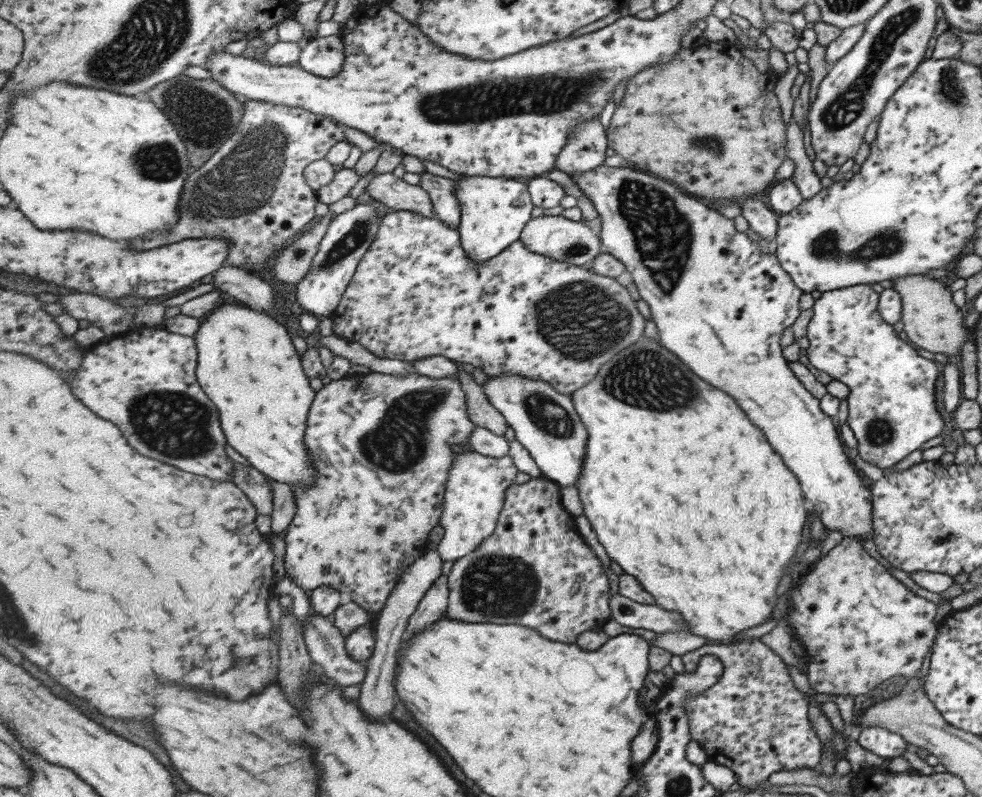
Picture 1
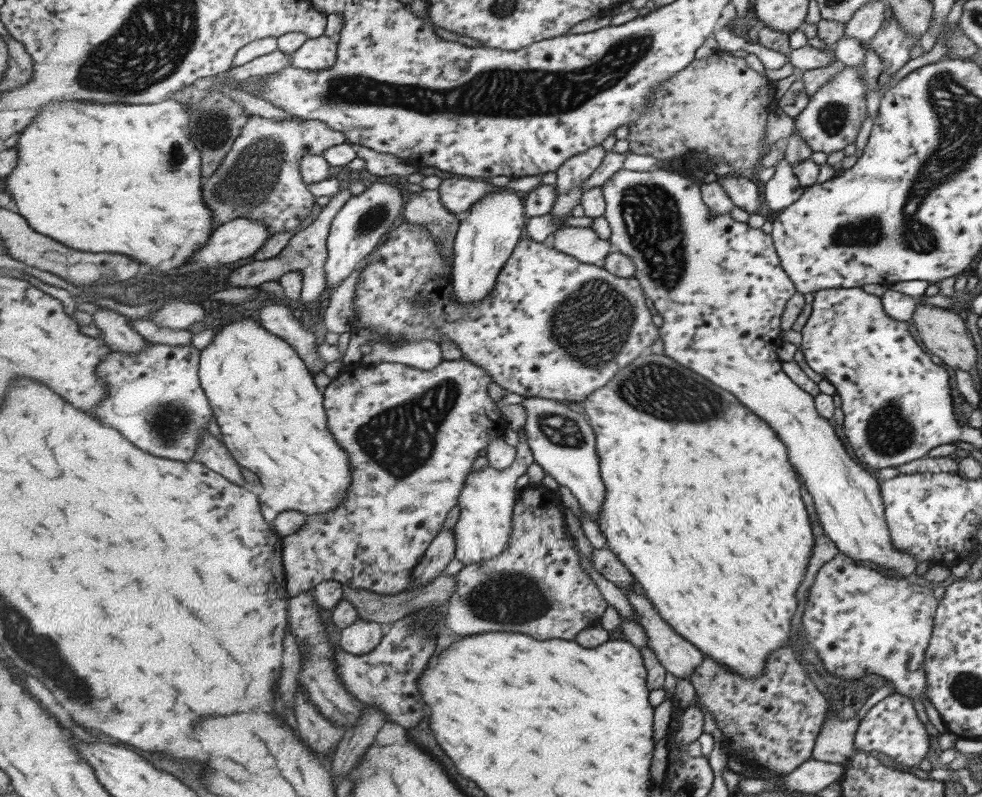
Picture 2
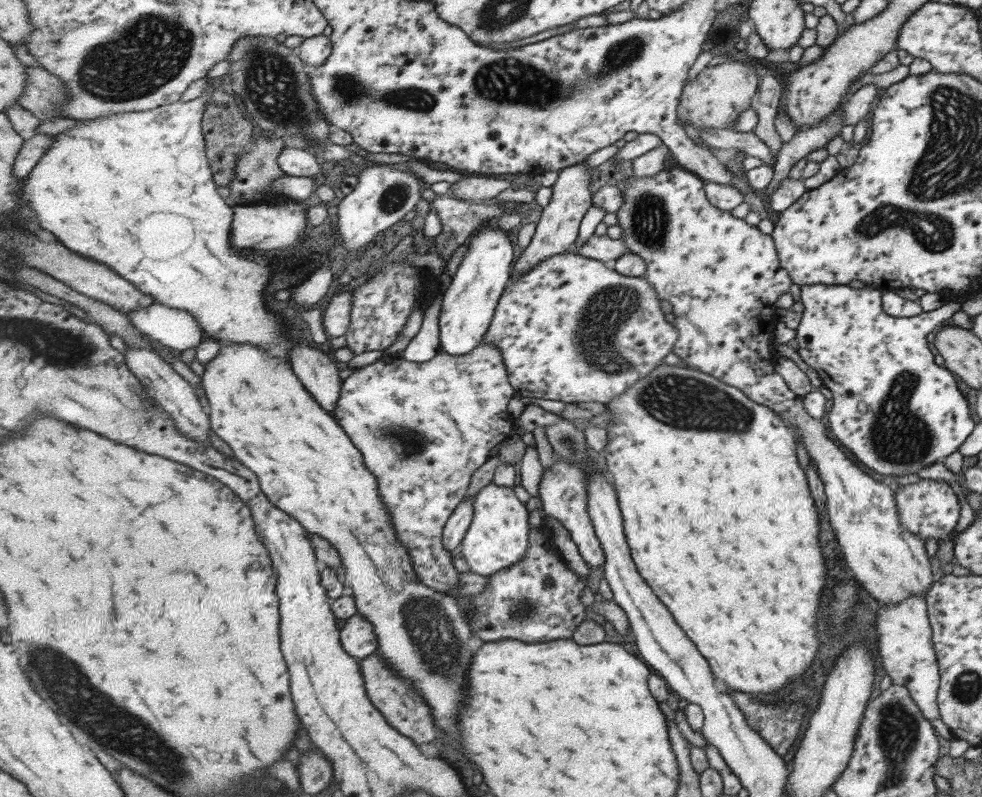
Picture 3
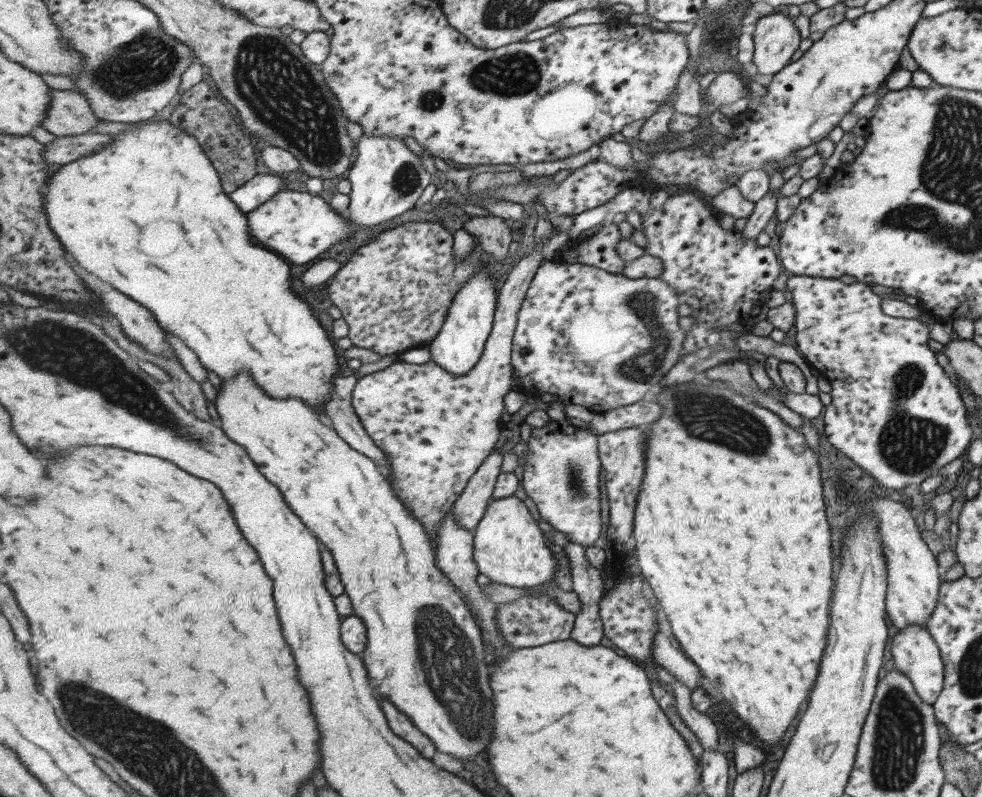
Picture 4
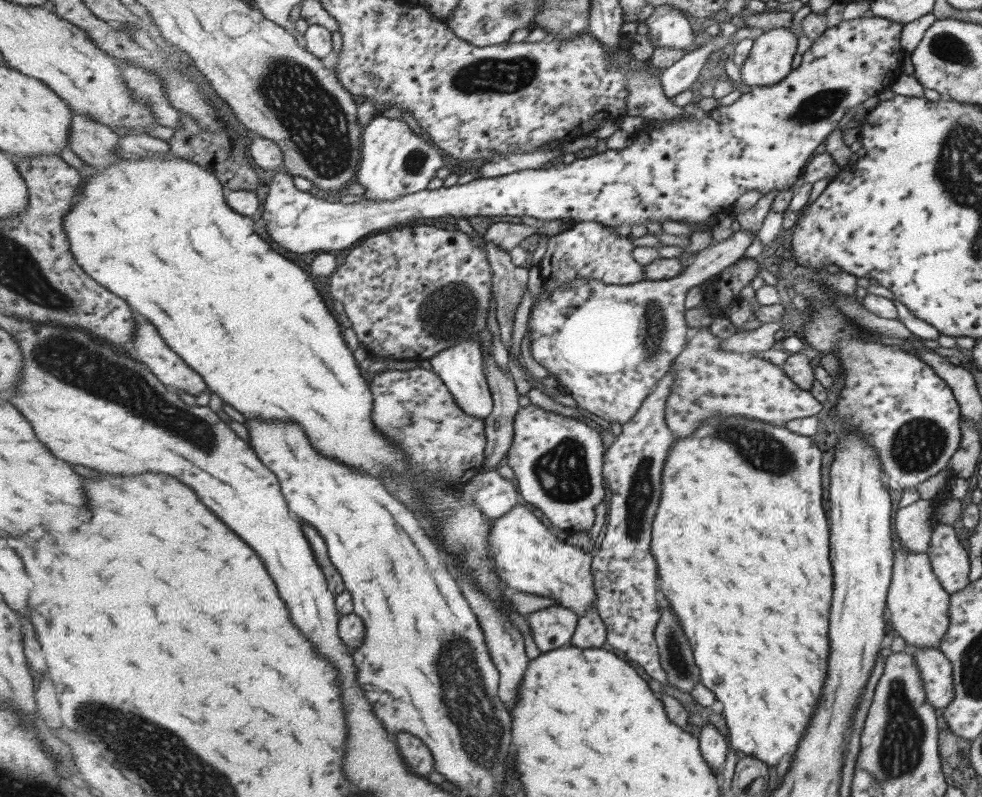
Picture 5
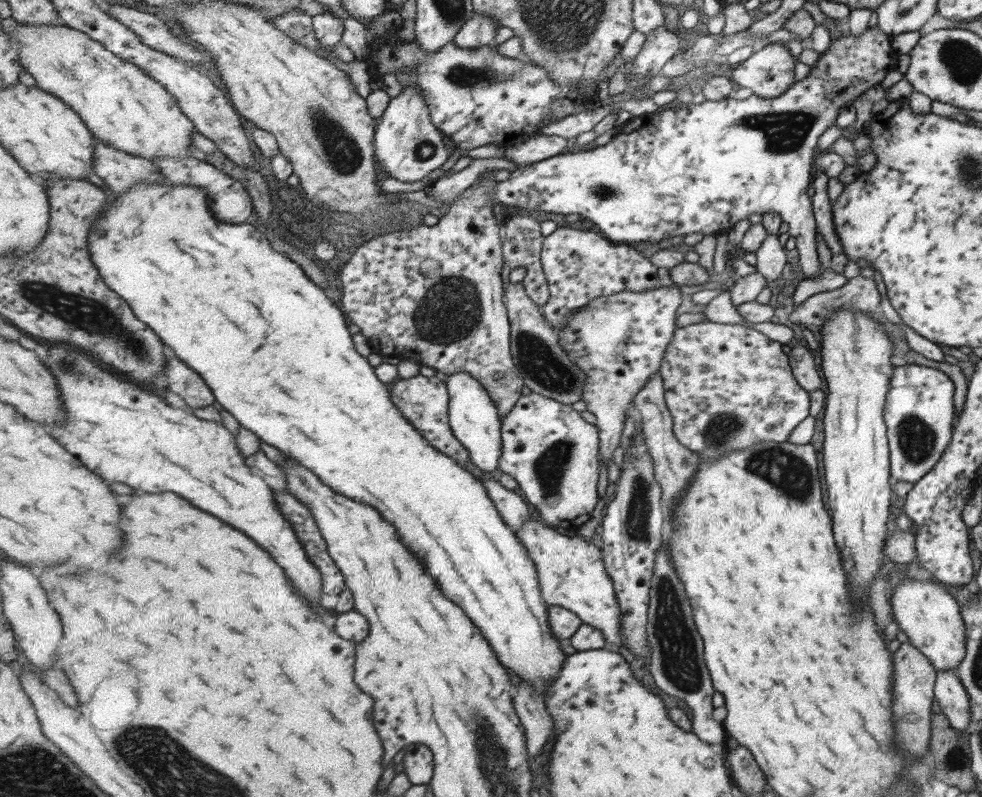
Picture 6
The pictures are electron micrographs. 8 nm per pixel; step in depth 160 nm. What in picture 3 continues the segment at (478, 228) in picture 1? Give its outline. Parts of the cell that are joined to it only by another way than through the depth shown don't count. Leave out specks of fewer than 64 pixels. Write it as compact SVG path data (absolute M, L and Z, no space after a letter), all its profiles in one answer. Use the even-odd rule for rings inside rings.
M491 220L468 240L465 253L450 287L443 294L442 315L440 316L441 352L453 356L468 355L483 344L489 327L492 326L497 305L508 288L513 276L511 268L515 260L515 246L509 232Z

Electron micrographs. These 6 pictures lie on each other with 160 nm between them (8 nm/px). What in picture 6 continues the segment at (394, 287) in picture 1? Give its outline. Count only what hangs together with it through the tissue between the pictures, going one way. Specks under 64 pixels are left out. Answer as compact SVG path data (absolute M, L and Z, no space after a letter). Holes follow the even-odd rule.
M675 286L657 287L643 292L621 291L609 296L599 296L587 306L573 313L566 322L566 327L557 331L560 333L561 346L568 352L571 360L586 372L586 387L584 402L587 410L597 419L600 429L601 452L606 469L609 460L613 458L619 441L622 440L628 412L635 408L634 400L637 394L645 388L654 374L662 369L668 348L677 332L677 306L681 304L681 292Z

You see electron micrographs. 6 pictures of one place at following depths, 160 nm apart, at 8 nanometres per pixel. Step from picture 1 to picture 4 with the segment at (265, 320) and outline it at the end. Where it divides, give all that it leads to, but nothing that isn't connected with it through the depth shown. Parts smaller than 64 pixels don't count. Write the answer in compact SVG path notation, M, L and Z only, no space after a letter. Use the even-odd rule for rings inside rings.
M241 372L241 376L236 376L235 379L222 380L222 387L218 392L215 406L220 417L221 427L228 433L228 436L245 448L248 455L256 461L260 471L281 489L284 499L288 501L288 505L297 513L297 516L301 517L301 520L320 539L321 544L336 557L341 582L344 584L346 595L351 598L354 615L362 618L368 629L368 645L361 657L368 668L370 683L376 689L376 696L380 699L391 699L391 702L401 712L407 714L423 734L427 734L433 740L440 752L453 756L453 758L473 758L473 756L479 756L481 752L485 752L485 748L489 746L489 742L493 738L493 730L495 730L495 720L493 720L495 700L493 700L493 690L489 684L491 668L485 662L487 660L485 657L486 646L482 630L469 611L468 604L461 593L457 591L452 580L439 567L436 551L432 547L424 525L412 515L404 501L396 495L389 478L380 471L377 463L369 455L354 449L312 406L307 406L299 398L274 399L265 392L265 389L260 387L258 382L253 380L253 376L249 372Z

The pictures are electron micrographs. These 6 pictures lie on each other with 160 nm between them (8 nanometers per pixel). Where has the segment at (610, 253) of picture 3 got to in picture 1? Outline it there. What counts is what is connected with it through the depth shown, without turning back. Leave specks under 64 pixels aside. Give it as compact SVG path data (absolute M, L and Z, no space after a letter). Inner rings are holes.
M542 215L532 218L524 228L520 240L528 245L533 253L552 257L555 261L577 266L590 266L602 251L599 229L584 221L569 220L562 215Z

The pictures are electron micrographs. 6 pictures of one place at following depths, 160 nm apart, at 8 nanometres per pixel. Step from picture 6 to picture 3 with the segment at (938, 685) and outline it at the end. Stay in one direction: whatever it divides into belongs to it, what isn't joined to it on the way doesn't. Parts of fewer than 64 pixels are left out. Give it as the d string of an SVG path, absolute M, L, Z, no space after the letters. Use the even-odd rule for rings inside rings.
M926 591L921 596L909 596L901 601L897 606L881 606L877 608L875 614L875 652L881 660L881 666L885 675L889 676L892 684L904 686L922 712L925 720L933 726L933 729L945 740L953 740L943 721L940 719L936 705L936 692L938 687L937 659L931 641L931 630L927 620L925 606Z

